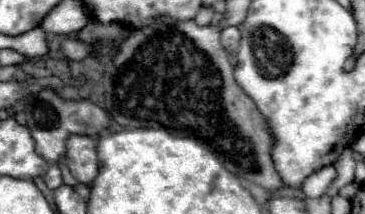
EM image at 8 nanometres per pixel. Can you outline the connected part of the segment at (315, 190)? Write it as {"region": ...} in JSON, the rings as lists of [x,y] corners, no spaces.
{"region":[[[325,166],[325,168],[313,172],[313,174],[303,182],[303,194],[305,194],[307,198],[319,198],[319,196],[323,196],[335,176],[337,176],[337,172],[335,172],[333,166]]]}

